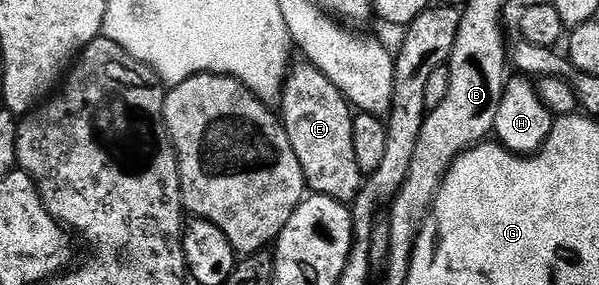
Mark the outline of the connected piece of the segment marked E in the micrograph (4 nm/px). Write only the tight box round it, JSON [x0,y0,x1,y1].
[279,62,363,204]

